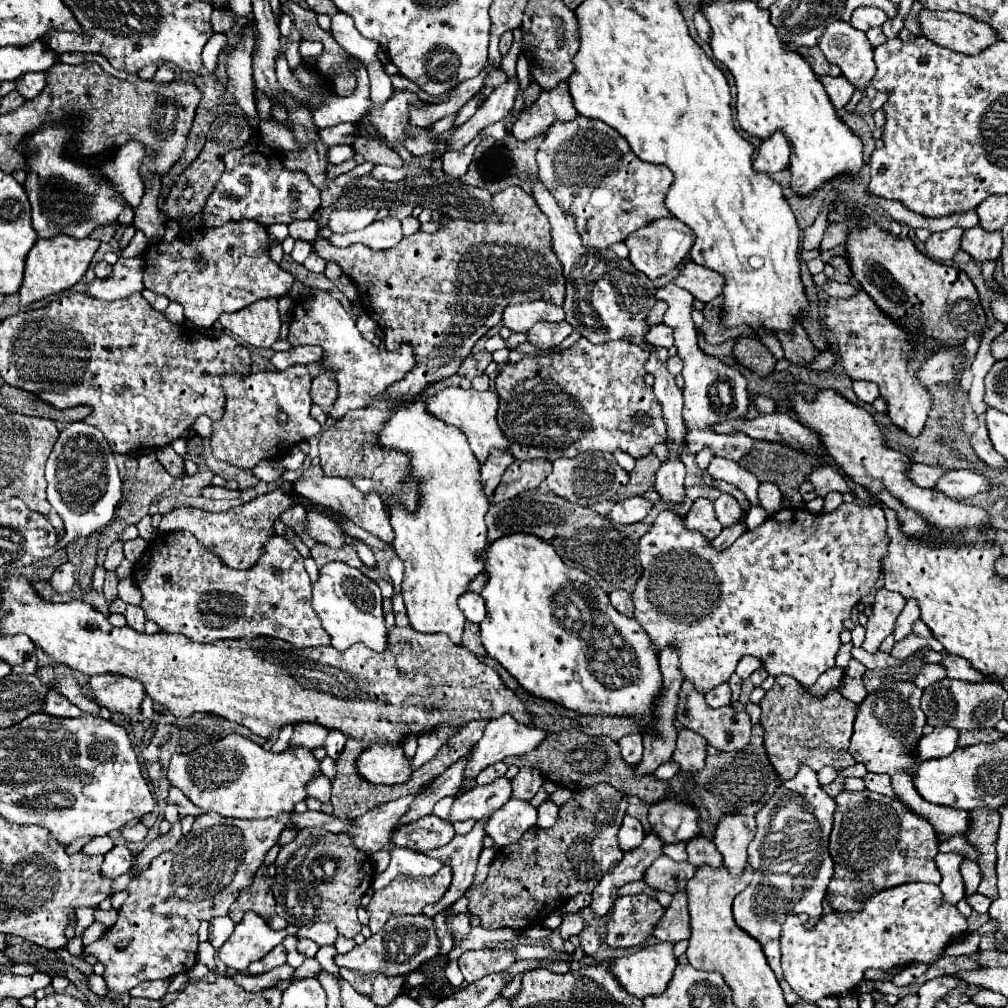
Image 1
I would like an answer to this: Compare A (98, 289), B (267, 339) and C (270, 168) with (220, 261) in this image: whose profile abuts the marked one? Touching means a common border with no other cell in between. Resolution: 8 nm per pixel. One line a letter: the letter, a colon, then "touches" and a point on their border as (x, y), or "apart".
A: touches (143, 271)
B: touches (247, 306)
C: touches (236, 220)

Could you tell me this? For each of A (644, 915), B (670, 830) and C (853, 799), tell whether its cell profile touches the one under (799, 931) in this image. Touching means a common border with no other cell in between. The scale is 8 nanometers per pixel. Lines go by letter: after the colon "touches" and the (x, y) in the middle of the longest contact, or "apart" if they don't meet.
A: apart
B: apart
C: touches (881, 889)

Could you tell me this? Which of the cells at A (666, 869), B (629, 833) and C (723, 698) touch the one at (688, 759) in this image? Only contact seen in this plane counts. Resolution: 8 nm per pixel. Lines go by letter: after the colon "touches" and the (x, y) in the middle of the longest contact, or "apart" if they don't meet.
A: apart
B: apart
C: apart

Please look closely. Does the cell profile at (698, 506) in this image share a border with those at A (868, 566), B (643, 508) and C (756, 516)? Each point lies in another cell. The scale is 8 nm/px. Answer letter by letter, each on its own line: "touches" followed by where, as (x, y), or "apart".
A: touches (696, 530)
B: apart
C: apart

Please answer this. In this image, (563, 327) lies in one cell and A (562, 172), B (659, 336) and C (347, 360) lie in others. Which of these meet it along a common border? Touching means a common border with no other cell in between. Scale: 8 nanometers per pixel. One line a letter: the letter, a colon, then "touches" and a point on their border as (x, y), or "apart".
A: apart
B: apart
C: apart

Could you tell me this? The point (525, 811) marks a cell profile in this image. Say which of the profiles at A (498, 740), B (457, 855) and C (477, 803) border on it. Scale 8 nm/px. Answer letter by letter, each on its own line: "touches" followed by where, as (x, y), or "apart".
A: apart
B: touches (486, 824)
C: touches (499, 807)

